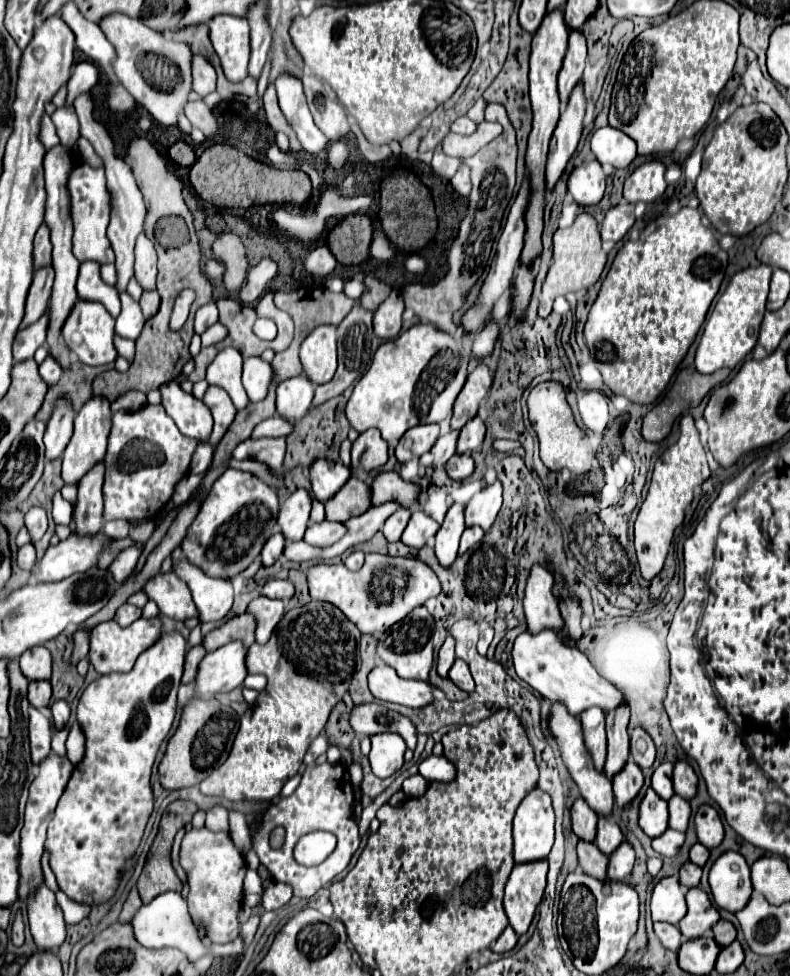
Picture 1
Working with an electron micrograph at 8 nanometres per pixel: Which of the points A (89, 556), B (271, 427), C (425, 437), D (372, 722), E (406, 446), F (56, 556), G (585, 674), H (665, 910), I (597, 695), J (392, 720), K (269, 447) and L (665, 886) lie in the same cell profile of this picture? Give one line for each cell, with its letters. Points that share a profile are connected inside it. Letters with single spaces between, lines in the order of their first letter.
A F
B
C E
D J
G I
H L
K

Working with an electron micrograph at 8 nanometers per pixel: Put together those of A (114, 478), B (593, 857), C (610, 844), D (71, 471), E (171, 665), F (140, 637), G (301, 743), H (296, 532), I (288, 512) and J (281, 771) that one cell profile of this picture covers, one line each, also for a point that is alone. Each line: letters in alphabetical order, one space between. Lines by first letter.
A
B
C
D
E
F
G J
H I

